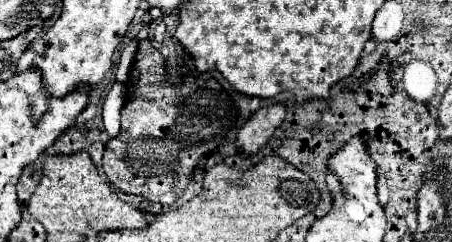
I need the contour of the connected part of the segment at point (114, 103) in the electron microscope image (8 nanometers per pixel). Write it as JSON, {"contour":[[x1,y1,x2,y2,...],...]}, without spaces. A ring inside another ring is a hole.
{"contour":[[114,83,114,87,110,89,110,93,106,95,104,105,102,105,104,131,108,133,110,139,120,133,120,109,122,109,122,105,124,105,122,89,124,89,122,83]]}

